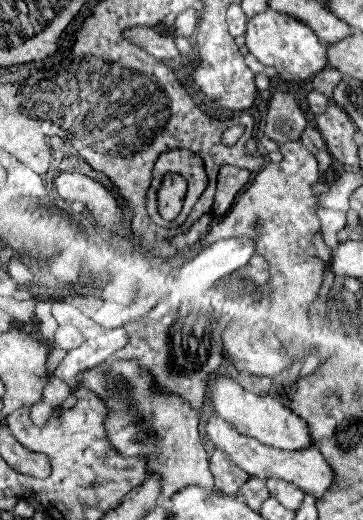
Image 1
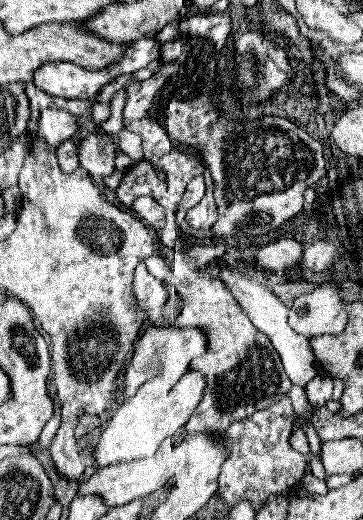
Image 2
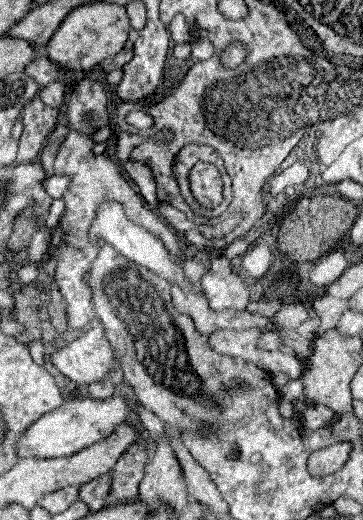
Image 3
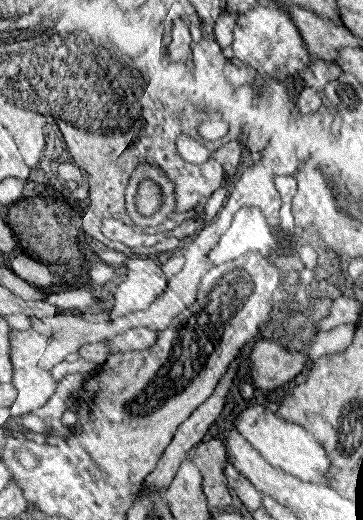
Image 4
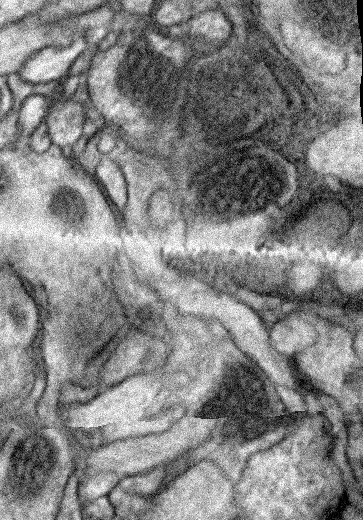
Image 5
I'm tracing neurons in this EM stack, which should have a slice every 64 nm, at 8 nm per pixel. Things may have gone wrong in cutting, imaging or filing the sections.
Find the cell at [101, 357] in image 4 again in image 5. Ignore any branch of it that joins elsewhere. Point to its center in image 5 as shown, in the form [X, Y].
[288, 338]

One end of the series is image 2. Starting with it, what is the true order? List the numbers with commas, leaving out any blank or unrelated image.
2, 5, 1, 3, 4

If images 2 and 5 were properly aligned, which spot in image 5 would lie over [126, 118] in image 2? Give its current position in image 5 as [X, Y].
[91, 89]

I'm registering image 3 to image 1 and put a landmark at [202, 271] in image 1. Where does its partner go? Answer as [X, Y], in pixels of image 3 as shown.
[167, 265]

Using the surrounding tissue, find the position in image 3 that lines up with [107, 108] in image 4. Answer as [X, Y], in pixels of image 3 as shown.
[252, 122]

